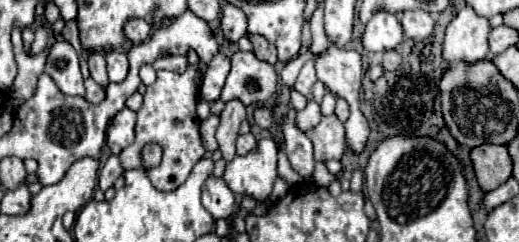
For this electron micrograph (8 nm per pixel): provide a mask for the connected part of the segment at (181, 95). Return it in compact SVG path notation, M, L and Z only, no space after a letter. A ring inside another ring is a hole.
M188 64L186 72L170 72L170 70L158 70L158 78L154 84L146 86L144 92L144 104L138 110L136 120L136 140L120 154L120 162L124 170L140 168L142 158L140 152L146 144L156 142L162 146L164 156L158 168L148 170L148 178L156 190L170 192L176 190L190 174L192 166L204 156L204 146L200 140L200 120L196 114L198 104L198 90L200 90L200 68L202 64Z

